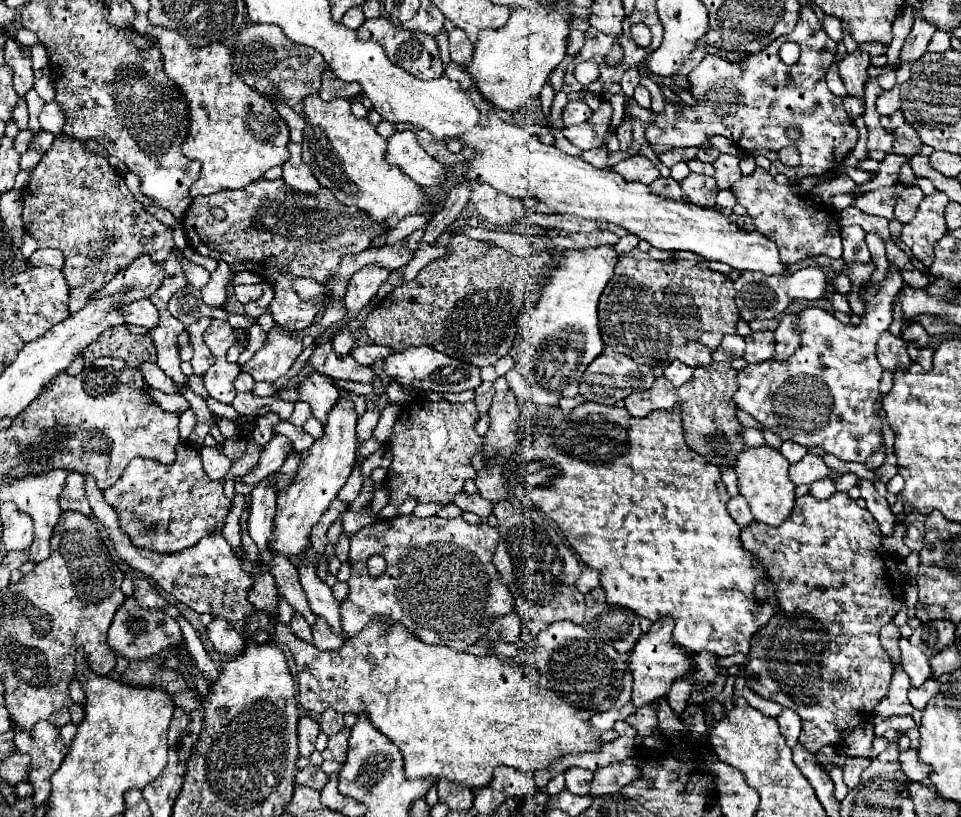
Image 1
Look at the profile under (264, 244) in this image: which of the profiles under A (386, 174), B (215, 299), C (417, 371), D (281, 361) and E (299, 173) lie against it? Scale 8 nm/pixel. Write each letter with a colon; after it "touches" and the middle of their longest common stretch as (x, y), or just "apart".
A: touches (353, 207)
B: touches (227, 263)
C: apart
D: touches (285, 327)
E: touches (295, 190)

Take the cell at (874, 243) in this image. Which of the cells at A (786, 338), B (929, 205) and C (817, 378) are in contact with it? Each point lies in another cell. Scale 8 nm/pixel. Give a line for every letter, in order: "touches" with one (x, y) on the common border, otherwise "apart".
A: apart
B: apart
C: touches (883, 278)

